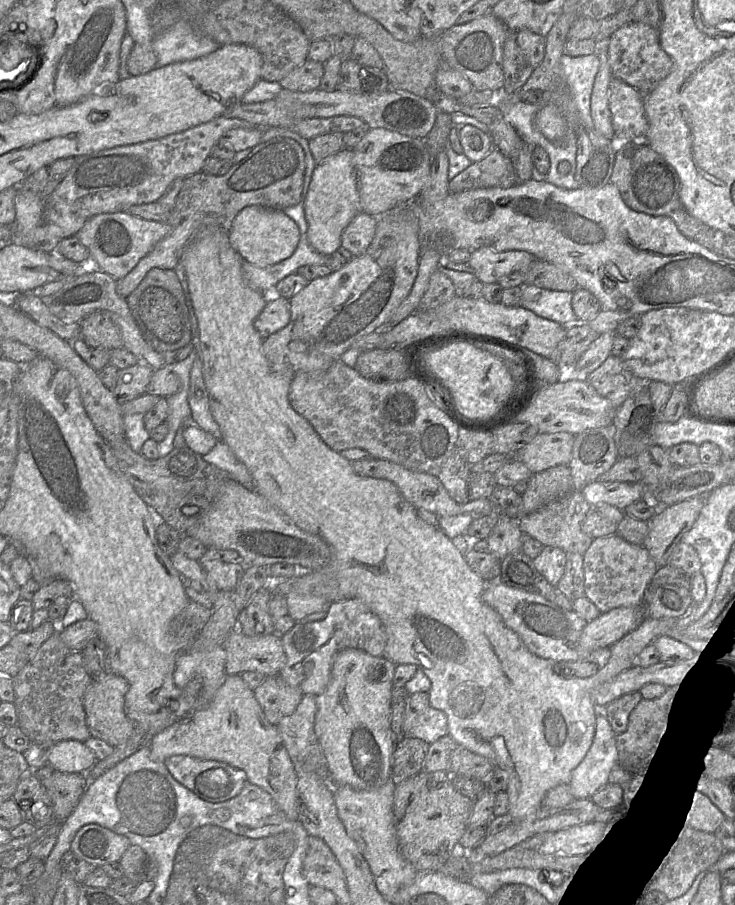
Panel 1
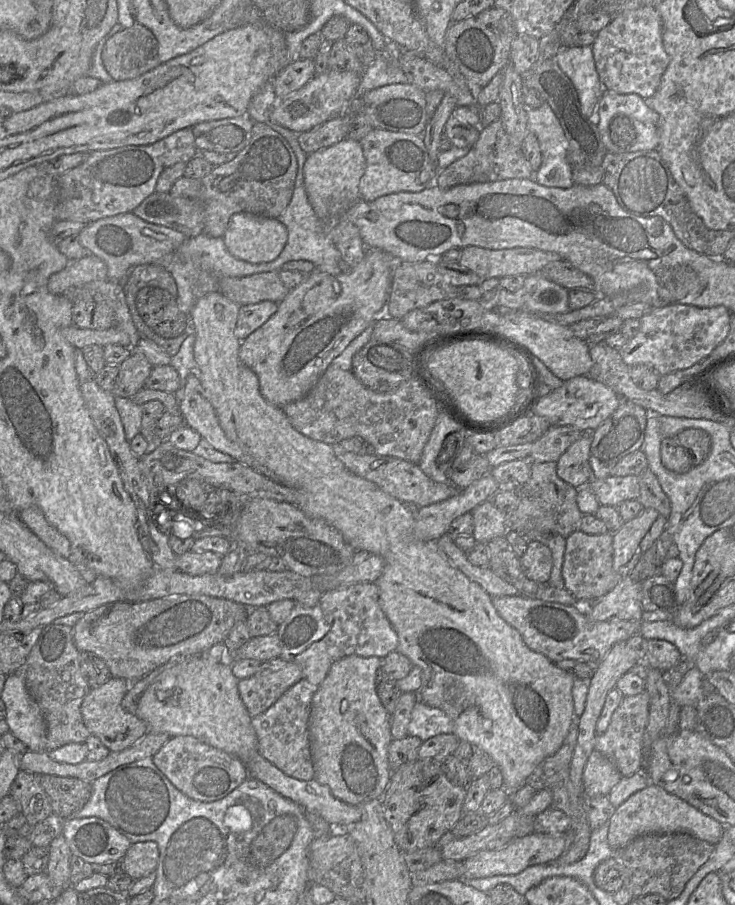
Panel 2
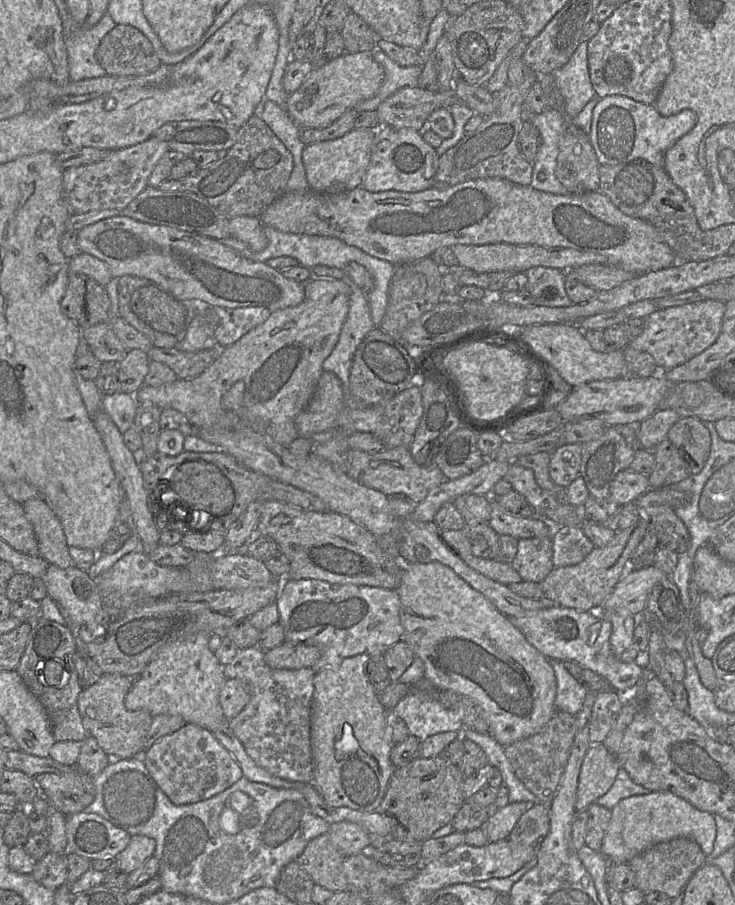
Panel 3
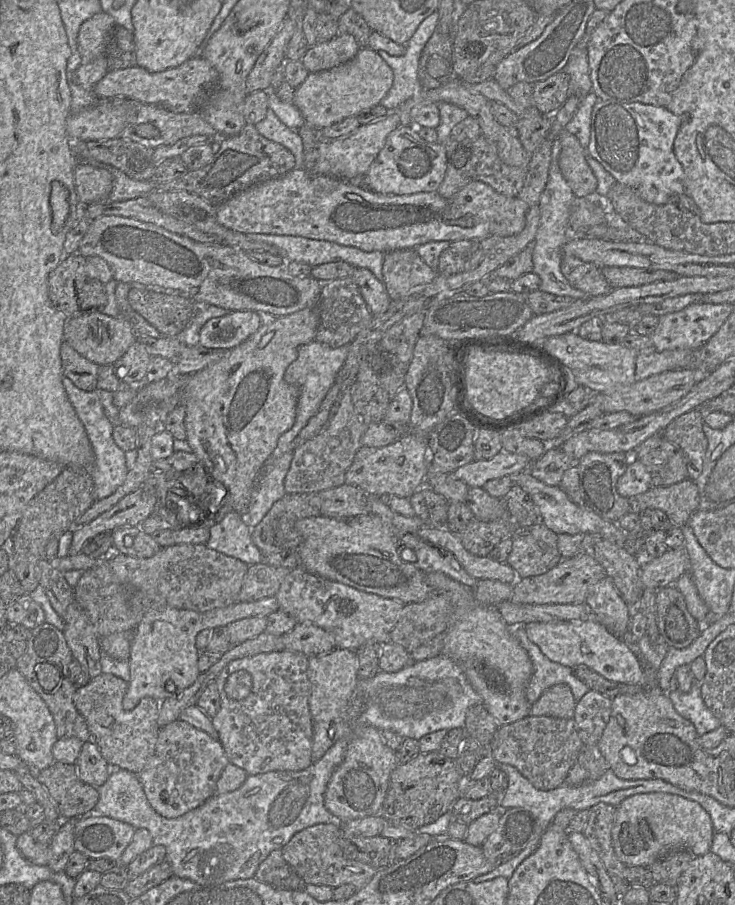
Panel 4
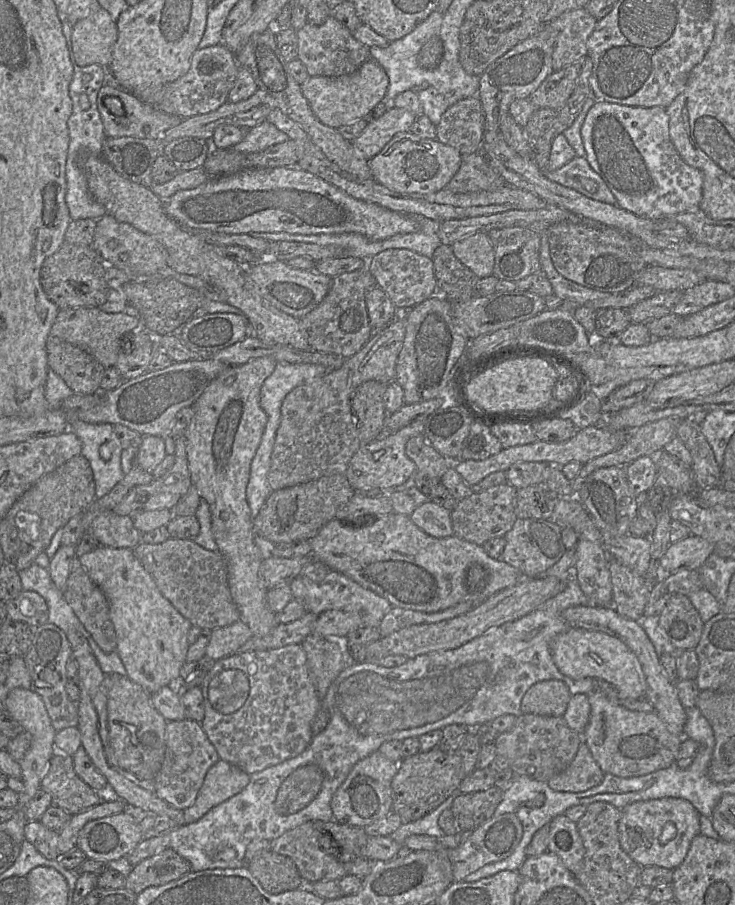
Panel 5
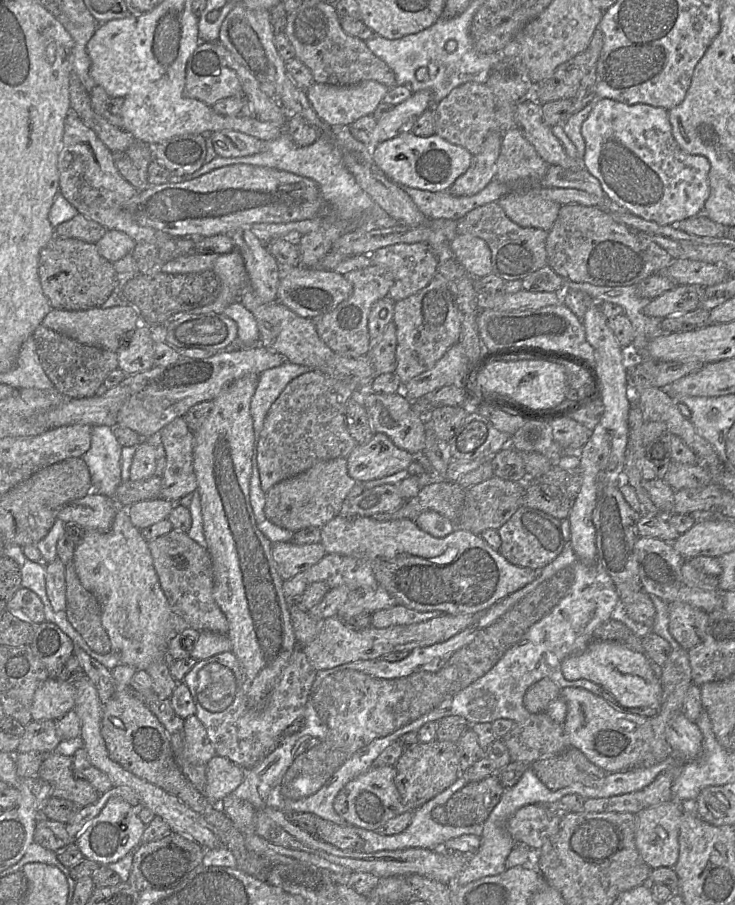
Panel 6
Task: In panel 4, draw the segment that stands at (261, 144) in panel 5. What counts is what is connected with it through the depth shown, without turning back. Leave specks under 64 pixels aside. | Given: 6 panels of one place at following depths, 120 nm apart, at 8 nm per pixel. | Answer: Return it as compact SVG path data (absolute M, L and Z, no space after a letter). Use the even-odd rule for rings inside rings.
M267 110L266 117L255 125L257 131L268 140L287 148L295 157L295 168L304 168L303 142L297 130L287 127L274 113Z

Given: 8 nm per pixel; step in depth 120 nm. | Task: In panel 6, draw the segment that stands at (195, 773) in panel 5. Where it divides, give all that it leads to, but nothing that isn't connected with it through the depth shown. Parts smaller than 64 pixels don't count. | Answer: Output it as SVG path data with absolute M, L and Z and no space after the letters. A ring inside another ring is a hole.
M196 714L184 719L182 757L191 763L207 764L216 756L208 733Z

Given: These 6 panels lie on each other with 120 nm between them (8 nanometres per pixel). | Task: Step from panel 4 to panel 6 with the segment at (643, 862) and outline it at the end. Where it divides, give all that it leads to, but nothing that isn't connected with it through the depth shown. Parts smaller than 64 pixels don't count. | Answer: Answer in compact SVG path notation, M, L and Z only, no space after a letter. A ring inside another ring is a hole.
M668 801L639 811L635 815L635 844L644 860L651 868L673 868L679 856L679 830L683 808L679 802Z

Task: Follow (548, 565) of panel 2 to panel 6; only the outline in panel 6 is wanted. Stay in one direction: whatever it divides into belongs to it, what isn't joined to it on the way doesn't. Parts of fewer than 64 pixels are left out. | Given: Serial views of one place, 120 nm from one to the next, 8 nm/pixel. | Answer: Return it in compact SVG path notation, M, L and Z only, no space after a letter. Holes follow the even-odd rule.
M521 504L497 532L501 538L499 553L514 565L534 570L541 569L554 560L565 544L561 532L561 520L525 504Z

